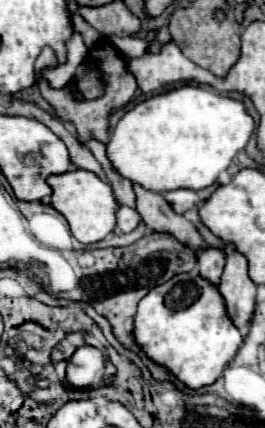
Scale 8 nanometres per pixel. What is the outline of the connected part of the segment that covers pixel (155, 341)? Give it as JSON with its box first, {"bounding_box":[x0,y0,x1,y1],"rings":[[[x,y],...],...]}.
{"bounding_box":[133,274,243,390],"rings":[[[177,274],[163,286],[151,290],[151,294],[139,302],[133,322],[135,342],[147,358],[167,368],[191,390],[213,384],[243,342],[243,334],[223,310],[223,298],[217,286],[211,286],[211,282],[199,274]]]}

